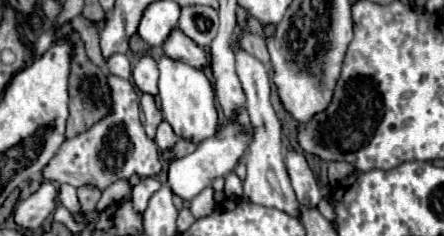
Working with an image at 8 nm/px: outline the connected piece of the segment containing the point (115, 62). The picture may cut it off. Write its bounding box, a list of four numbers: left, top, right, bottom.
[106,53,132,79]

